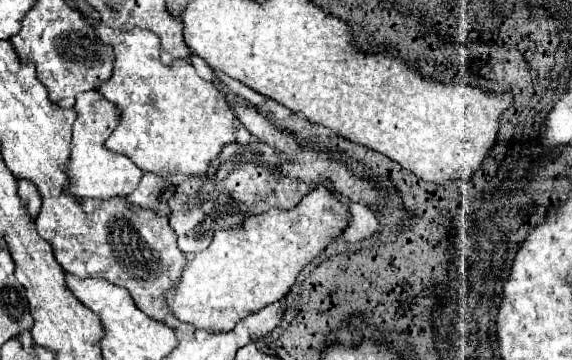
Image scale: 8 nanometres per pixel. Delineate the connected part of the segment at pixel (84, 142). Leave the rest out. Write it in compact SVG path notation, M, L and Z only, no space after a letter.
M97 90L79 94L75 102L75 110L77 110L77 120L73 124L69 188L65 192L79 198L111 198L111 196L131 194L137 188L143 172L127 156L105 148L105 140L121 120L121 110L109 100L105 100Z

